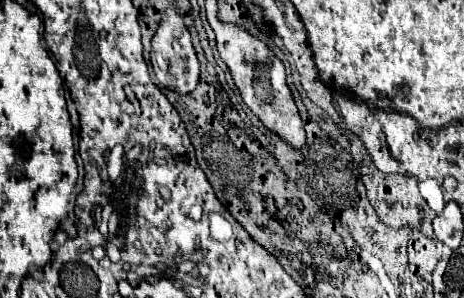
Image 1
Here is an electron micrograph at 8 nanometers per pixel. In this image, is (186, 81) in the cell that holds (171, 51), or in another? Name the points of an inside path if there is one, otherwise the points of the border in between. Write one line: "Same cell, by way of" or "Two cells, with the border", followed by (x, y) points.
Same cell, by way of (176, 68)

